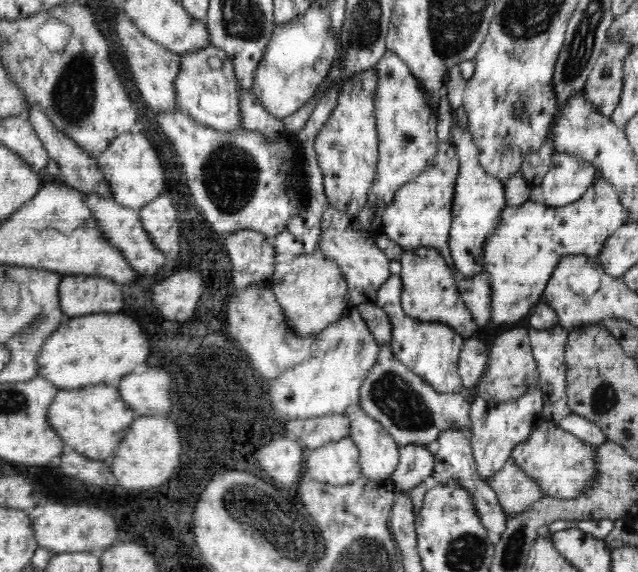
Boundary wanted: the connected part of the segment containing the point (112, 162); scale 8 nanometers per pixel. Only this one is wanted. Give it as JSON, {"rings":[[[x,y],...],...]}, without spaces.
{"rings":[[[128,132],[118,136],[96,159],[113,199],[122,206],[138,211],[164,192],[164,170],[160,168],[156,150],[144,134]]]}

